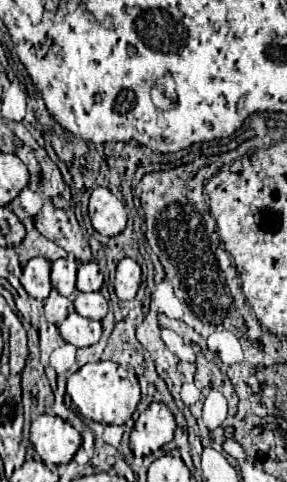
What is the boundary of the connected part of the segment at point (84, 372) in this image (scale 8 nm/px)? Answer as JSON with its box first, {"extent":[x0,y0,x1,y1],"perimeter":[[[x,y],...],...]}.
{"extent":[67,360,141,424],"perimeter":[[[111,360],[85,364],[81,366],[69,380],[67,380],[67,394],[71,396],[73,404],[81,412],[83,418],[101,422],[101,424],[125,424],[133,412],[137,410],[137,404],[141,400],[139,384],[129,380],[129,374],[125,368]]]}

